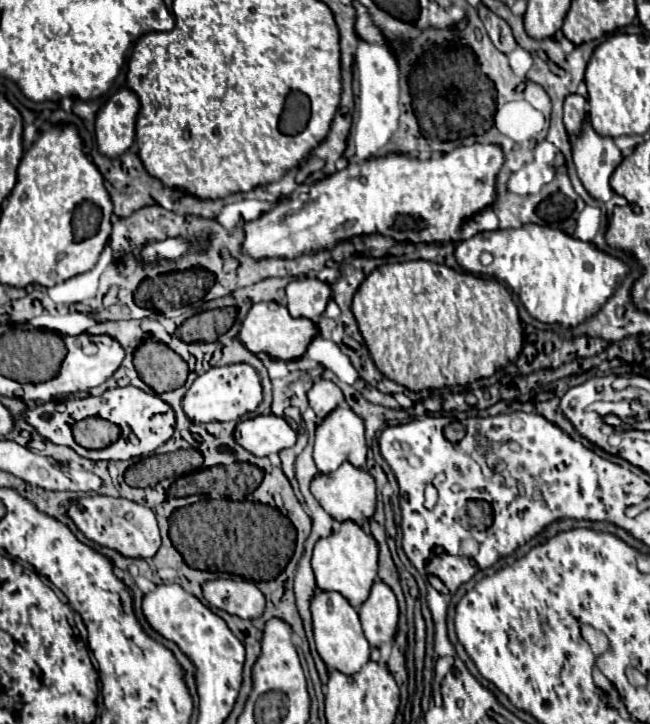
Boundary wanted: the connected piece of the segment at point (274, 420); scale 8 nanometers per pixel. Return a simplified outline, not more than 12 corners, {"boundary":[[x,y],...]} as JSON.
{"boundary":[[276,415],[242,421],[236,441],[256,457],[296,443],[296,431]]}

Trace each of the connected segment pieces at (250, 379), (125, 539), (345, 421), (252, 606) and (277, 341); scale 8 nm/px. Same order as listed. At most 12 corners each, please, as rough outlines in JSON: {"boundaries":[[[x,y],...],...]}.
{"boundaries":[[[252,365],[212,367],[184,395],[192,421],[232,421],[256,411]],[[80,499],[68,511],[94,543],[150,559],[154,513],[128,499]],[[336,407],[316,429],[320,473],[344,461],[362,469],[368,445],[362,419]],[[212,579],[202,595],[212,607],[242,619],[264,613],[252,581]],[[280,303],[252,305],[240,339],[252,353],[300,359],[314,321]]]}

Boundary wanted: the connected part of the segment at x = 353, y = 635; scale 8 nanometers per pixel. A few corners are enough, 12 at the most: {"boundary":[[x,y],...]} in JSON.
{"boundary":[[316,591],[316,651],[328,669],[354,675],[370,661],[358,611]]}

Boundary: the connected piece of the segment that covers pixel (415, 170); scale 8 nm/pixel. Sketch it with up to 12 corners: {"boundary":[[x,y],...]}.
{"boundary":[[498,145],[350,165],[246,223],[252,259],[460,239]]}

